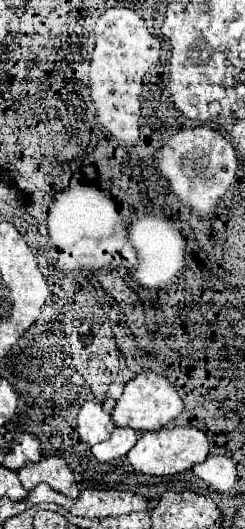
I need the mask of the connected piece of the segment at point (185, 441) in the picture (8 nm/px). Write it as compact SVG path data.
M175 426L175 428L161 428L157 432L141 432L137 444L129 452L129 462L141 474L171 476L203 462L207 458L207 452L209 452L207 436L203 432L195 432L195 428Z

